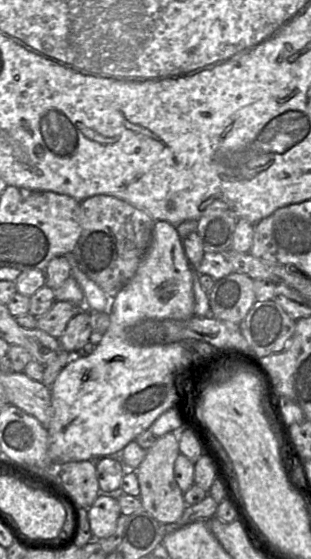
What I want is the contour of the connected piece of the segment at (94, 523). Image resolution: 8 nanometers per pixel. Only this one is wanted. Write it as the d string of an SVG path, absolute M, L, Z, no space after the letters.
M100 493L87 509L87 516L94 539L102 539L115 532L121 510L116 496Z

